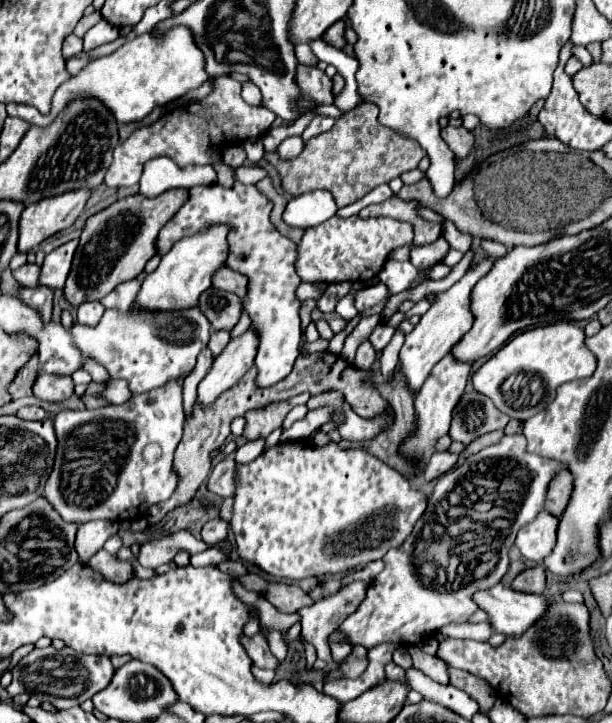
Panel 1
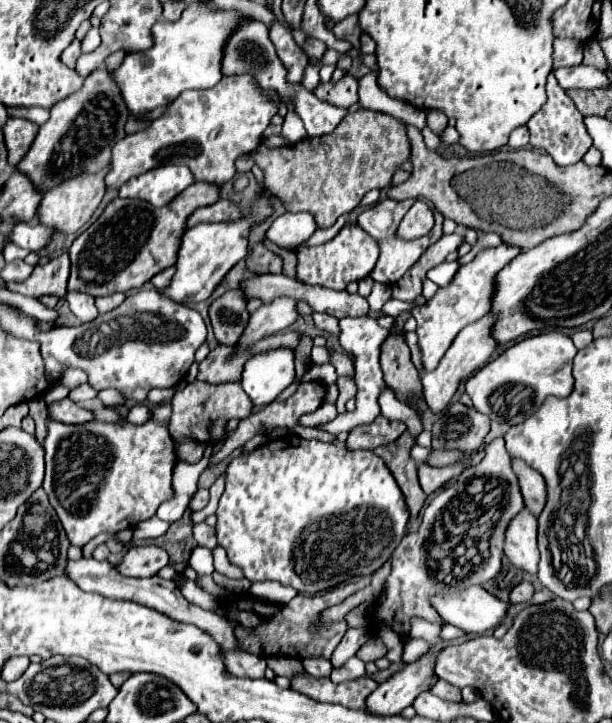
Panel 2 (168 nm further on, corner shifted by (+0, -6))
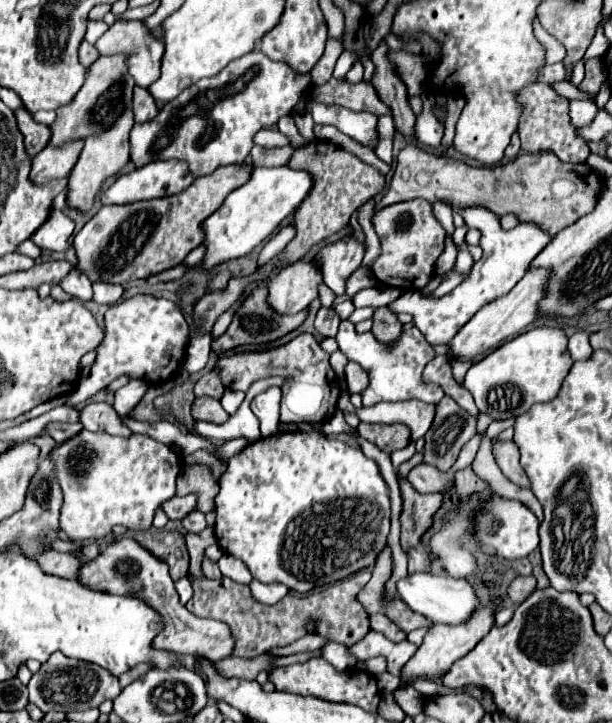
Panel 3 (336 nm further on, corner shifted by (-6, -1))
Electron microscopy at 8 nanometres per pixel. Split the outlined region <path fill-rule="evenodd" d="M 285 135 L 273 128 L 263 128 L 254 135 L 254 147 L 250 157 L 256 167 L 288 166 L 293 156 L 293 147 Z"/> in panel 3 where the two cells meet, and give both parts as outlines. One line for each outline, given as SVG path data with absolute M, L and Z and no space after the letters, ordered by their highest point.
M263 128L254 135L254 146L260 145L266 148L278 147L289 144L285 135L273 128Z
M289 144L272 148L257 145L251 148L250 157L256 167L282 167L288 166L293 151Z

